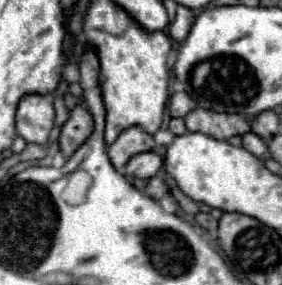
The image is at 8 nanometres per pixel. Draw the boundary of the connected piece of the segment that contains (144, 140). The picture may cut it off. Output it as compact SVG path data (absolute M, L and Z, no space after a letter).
M127 127L125 131L121 131L121 135L115 139L115 143L111 143L107 147L107 155L109 155L111 163L115 165L115 169L123 171L125 163L133 155L143 153L143 151L151 151L151 149L155 149L153 135L149 135L141 127Z

